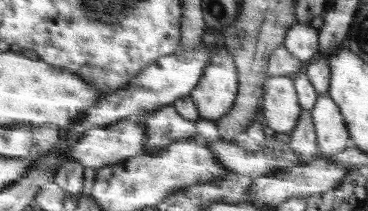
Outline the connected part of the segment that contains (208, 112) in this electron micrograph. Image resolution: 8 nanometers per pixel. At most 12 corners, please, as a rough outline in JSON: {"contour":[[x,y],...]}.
{"contour":[[229,48],[210,65],[189,98],[199,119],[225,117],[240,92]]}

